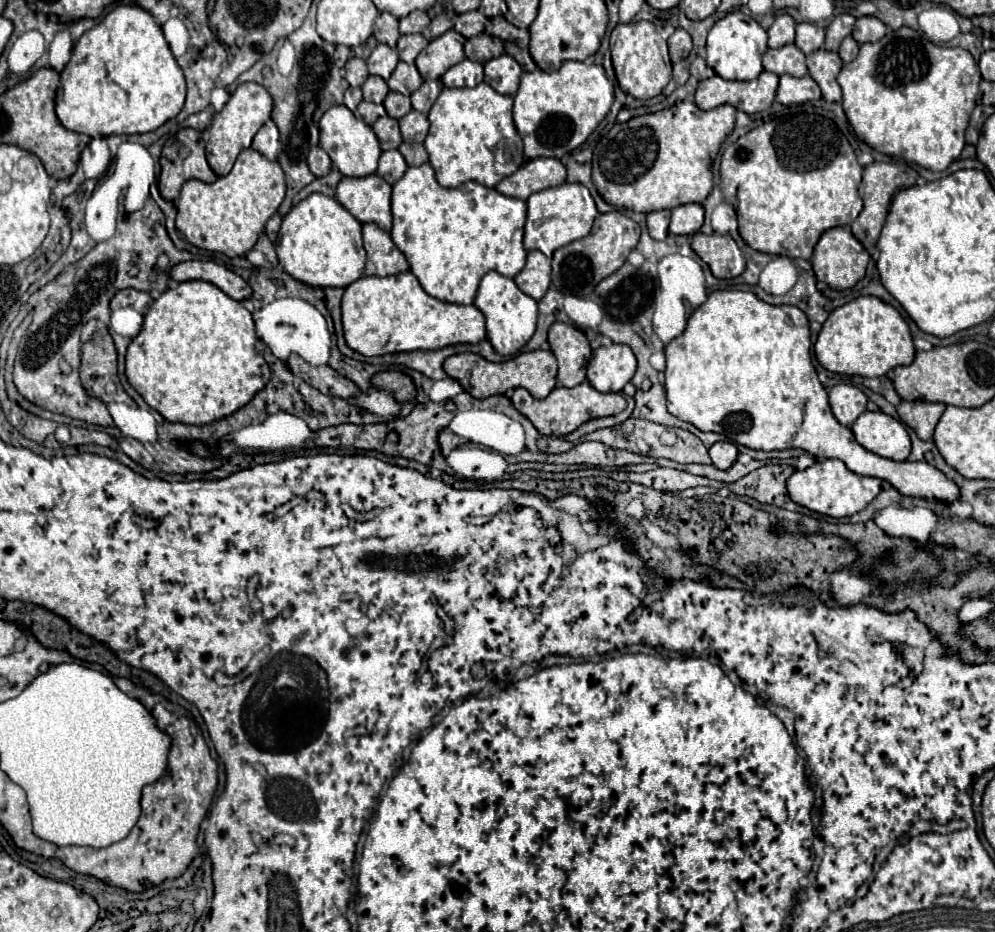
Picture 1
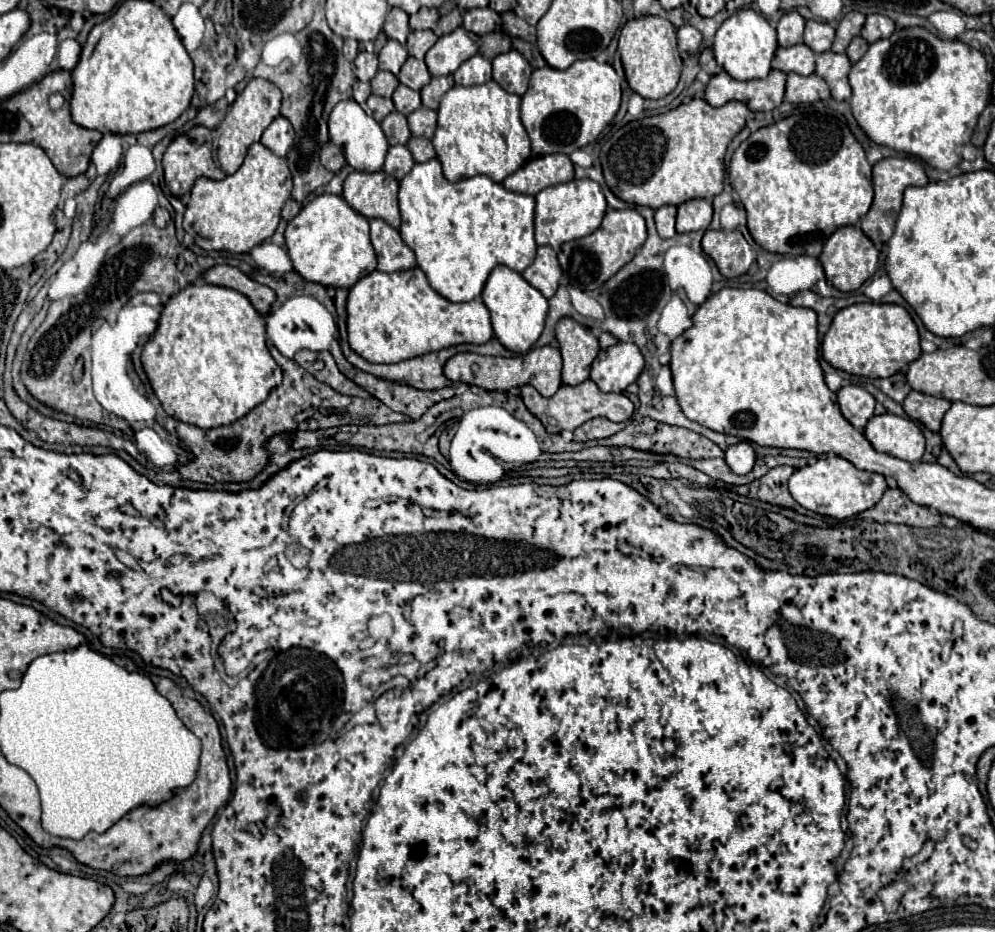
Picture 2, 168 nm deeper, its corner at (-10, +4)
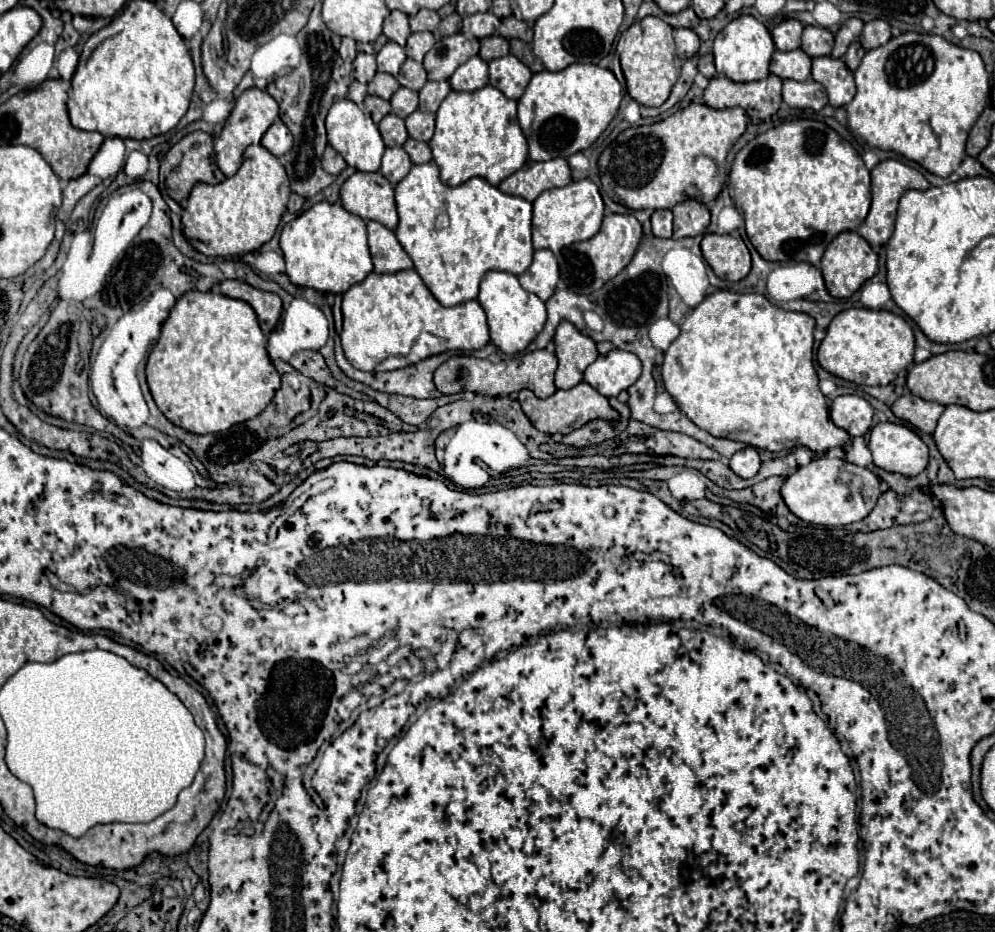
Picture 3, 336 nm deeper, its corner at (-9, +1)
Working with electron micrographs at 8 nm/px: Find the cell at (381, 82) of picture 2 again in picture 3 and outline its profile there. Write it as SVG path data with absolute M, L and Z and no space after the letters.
M377 72L375 78L369 82L369 94L379 96L383 100L389 100L397 88L399 88L399 82L385 72Z

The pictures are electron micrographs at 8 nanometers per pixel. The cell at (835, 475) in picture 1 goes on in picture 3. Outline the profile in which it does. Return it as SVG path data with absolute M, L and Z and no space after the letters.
M813 458L807 466L799 466L781 488L787 508L805 522L821 526L843 526L863 520L881 496L881 480L869 470L843 458Z

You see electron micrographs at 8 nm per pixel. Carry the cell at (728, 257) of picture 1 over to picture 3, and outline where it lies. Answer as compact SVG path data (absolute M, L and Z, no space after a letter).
M705 234L701 240L703 258L723 280L743 280L751 270L751 256L741 236Z

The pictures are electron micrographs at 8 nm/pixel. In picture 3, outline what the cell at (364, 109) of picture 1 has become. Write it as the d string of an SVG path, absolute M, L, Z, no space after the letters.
M367 96L365 98L365 110L371 114L373 122L379 124L383 116L387 116L391 112L391 104L379 96Z

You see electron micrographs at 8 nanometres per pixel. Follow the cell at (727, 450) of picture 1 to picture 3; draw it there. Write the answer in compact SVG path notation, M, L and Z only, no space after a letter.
M747 446L729 458L729 468L739 478L753 478L759 472L759 466L761 466L761 460L753 446Z

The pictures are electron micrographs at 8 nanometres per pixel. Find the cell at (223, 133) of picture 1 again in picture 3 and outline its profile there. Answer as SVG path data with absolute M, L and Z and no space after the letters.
M249 88L245 90L237 100L235 100L235 106L219 134L219 138L216 138L213 147L212 161L213 163L225 174L225 176L233 176L241 162L243 162L243 152L249 144L259 144L261 136L267 132L267 128L277 120L279 116L279 104L275 102L275 98L265 92L265 90L259 90L259 88Z

